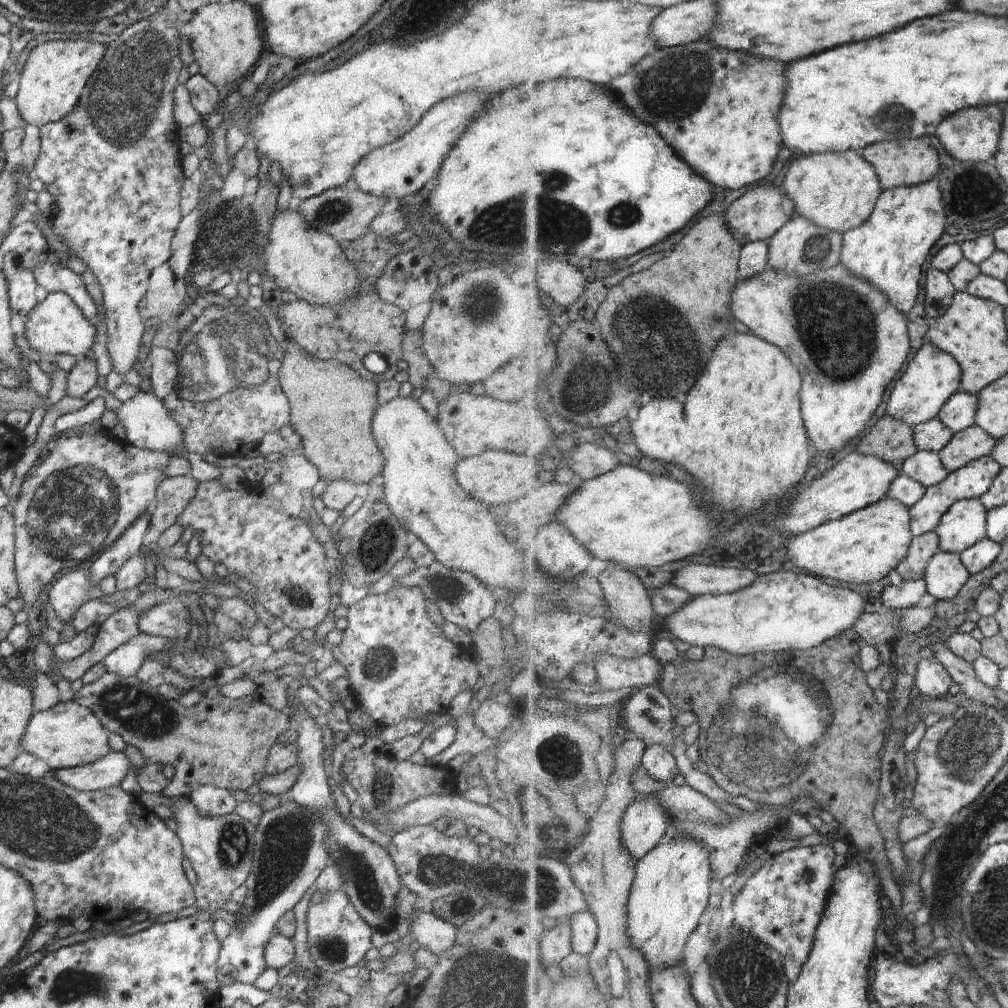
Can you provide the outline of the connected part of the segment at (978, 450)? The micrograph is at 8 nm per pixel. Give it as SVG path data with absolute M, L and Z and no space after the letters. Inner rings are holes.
M976 424L966 431L958 431L952 442L940 454L950 472L959 471L975 460L990 456L999 441Z

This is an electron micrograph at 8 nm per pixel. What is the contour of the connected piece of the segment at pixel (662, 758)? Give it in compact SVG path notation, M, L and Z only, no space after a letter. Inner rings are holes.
M648 745L643 756L643 765L652 778L667 784L672 784L673 778L682 774L677 756L664 745Z

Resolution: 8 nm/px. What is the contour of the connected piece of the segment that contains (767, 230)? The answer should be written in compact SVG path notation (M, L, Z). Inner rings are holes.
M777 182L774 186L758 185L744 194L731 205L725 218L734 236L746 246L758 241L770 242L792 220L796 212L795 200L792 200L782 189L780 182Z

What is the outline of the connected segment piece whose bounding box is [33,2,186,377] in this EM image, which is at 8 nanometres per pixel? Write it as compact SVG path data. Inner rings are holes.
M162 5L153 13L150 13L141 21L136 20L136 23L128 25L118 37L118 40L112 41L106 49L103 59L100 60L98 68L93 72L93 75L87 80L84 90L81 92L79 102L68 114L68 116L59 121L49 122L40 129L41 149L38 158L33 168L33 176L42 180L46 186L46 192L54 198L56 208L51 213L51 229L55 236L64 243L73 253L73 256L78 256L80 260L86 262L87 267L92 270L94 276L98 279L102 290L102 300L104 301L103 308L105 310L105 322L107 326L108 342L106 348L112 360L112 370L122 374L123 377L128 374L129 370L138 362L138 348L140 340L144 334L144 324L140 317L138 304L145 296L148 290L148 281L152 270L162 266L164 262L168 262L172 256L171 240L174 236L176 228L180 221L184 218L180 212L180 191L183 180L185 179L182 170L181 156L186 148L182 144L179 137L180 126L178 126L173 113L173 92L178 86L178 75L182 65L182 55L179 51L180 35L184 21L176 21L174 15L175 10L169 5Z

